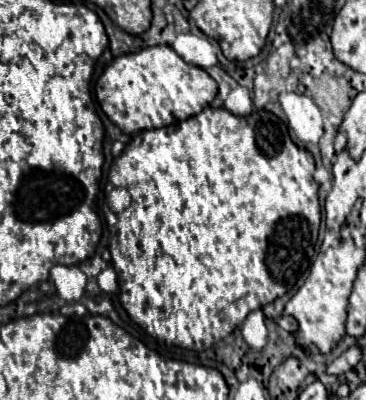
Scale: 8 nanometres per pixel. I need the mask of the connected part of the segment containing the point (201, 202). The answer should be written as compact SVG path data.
M208 106L202 110L202 114L188 118L184 122L136 134L110 168L110 184L126 186L132 196L132 204L118 215L109 211L107 204L103 205L104 217L110 229L111 263L114 264L118 276L119 301L122 302L128 316L150 336L164 340L168 346L201 352L210 348L214 342L226 338L230 332L234 332L252 310L258 310L270 304L272 300L284 296L306 274L306 270L314 260L314 248L318 240L318 226L322 215L318 204L318 184L314 182L312 174L314 174L312 154L308 150L300 150L290 140L286 124L278 116L264 110L256 112L254 116L240 118L230 114L226 108Z

